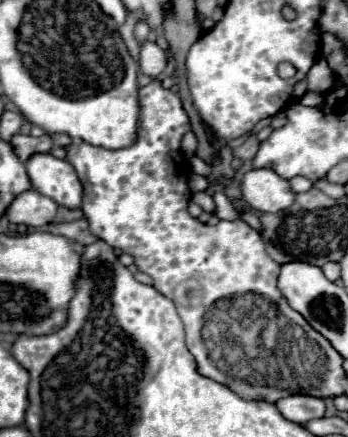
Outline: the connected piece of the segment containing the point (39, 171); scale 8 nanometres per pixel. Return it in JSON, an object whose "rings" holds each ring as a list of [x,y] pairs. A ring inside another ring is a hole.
{"rings":[[[35,153],[25,161],[33,187],[57,201],[63,207],[81,207],[81,181],[69,161],[57,159],[51,153]]]}

